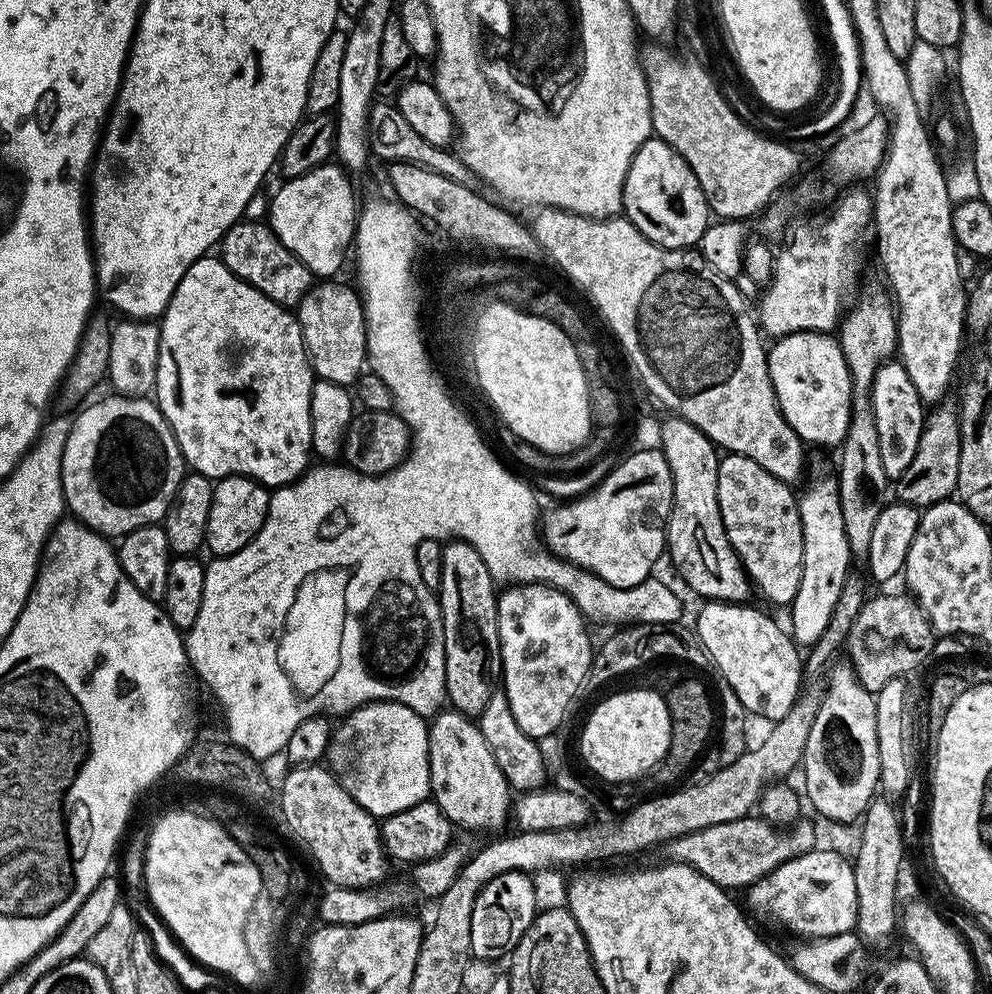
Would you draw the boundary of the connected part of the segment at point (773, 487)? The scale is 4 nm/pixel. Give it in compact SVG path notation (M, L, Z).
M725 455L718 466L718 506L726 526L726 538L730 538L730 546L734 546L745 574L752 581L753 589L757 593L761 592L770 603L784 606L791 605L794 594L798 594L804 553L798 496L788 488L791 487L785 481L774 478L774 474L745 456Z

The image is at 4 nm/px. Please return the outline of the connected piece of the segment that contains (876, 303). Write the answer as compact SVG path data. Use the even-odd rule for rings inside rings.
M868 288L864 293L861 291L855 297L856 305L854 300L838 328L842 354L852 375L852 417L846 438L838 448L838 453L840 452L838 479L842 522L846 526L846 542L850 542L850 550L856 558L867 557L874 522L878 522L878 514L882 514L890 496L890 478L886 470L882 470L882 453L878 450L878 426L874 426L870 393L876 371L897 355L899 336L896 329L894 301L891 295L881 288Z

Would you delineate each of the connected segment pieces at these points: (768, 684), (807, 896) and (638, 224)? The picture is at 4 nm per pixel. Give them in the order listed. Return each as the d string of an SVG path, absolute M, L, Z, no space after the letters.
M708 602L705 608L696 616L694 632L701 647L705 649L714 668L724 675L729 684L731 695L742 702L742 706L753 717L761 716L767 722L775 722L786 718L796 705L802 691L802 652L795 640L787 631L784 632L764 612L756 608L748 608L747 603L726 604L723 602Z
M807 852L805 856L799 856L786 861L778 866L771 874L765 876L758 884L751 885L747 889L747 907L764 916L769 912L784 928L789 928L796 938L811 938L821 940L838 934L846 934L856 927L856 915L858 914L858 894L854 890L854 870L849 861L844 861L836 852Z
M649 138L630 162L622 212L643 236L664 248L688 250L699 245L710 223L710 209L694 170L669 144L655 138Z

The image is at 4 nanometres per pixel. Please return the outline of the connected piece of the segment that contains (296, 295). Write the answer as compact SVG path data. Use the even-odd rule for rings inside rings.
M241 219L230 226L220 239L218 256L233 274L242 278L242 282L254 286L254 290L266 294L266 298L289 310L302 302L314 283L312 271L293 252L286 250L286 246L282 246L267 223L258 220Z

